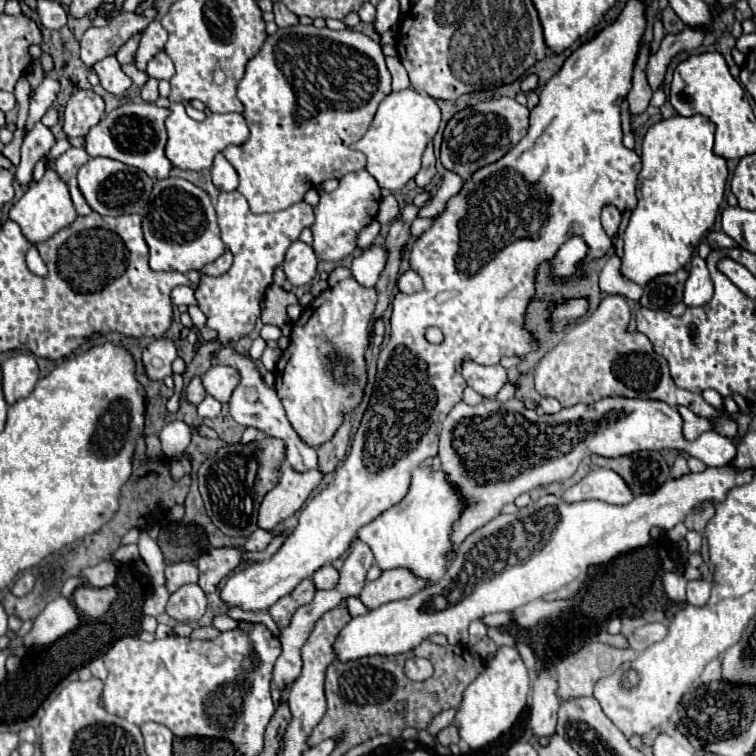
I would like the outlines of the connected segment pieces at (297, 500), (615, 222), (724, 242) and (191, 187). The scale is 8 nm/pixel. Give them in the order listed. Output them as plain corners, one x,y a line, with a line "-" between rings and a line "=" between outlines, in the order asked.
287,464
281,468
281,478
273,490
269,490
259,506
257,526
261,530
275,530
283,520
293,516
311,490
319,484
323,474
319,470
309,470
307,474
295,474
=
613,206
603,208
603,212
601,212
601,224
603,224
603,230
607,232
607,236
613,238
617,234
617,230
619,230
619,224
621,224
619,210
615,210
=
709,232
707,234
707,244
715,250
715,248
731,248
737,246
733,238
729,238
725,232
=
165,178
153,184
151,202
143,216
143,236
149,246
151,270
177,270
181,274
189,270
201,270
215,262
223,254
225,244
219,236
215,206
205,190
183,178

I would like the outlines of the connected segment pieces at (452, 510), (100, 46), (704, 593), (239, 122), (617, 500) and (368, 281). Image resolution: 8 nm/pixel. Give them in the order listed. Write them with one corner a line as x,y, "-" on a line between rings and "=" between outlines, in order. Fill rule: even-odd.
421,466
413,472
407,496
377,516
373,522
363,526
357,536
373,550
375,562
381,570
405,566
417,576
435,584
445,574
447,564
453,560
449,534
451,524
455,518
459,518
461,512
463,502
457,490
447,482
443,470
433,472
429,466
=
147,8
141,16
133,18
133,12
125,12
113,20
109,20
109,26
105,28
89,28
81,38
81,60
91,68
95,62
103,60
105,56
115,54
129,36
137,34
135,30
145,30
145,26
155,20
157,10
-
133,22
137,26
133,28
=
693,580
687,584
687,604
691,606
703,606
709,600
709,592
711,592
713,584
705,582
705,580
=
171,104
171,114
165,120
167,144
165,156
175,168
181,170
205,170
211,168
213,156
231,144
243,144
249,138
249,128
243,114
209,114
203,122
195,122
185,114
183,104
=
599,468
599,470
589,472
581,482
571,486
563,494
565,502
579,502
579,500
587,500
587,498
603,500
609,504
629,504
635,496
633,496
631,488
627,486
627,482
623,482
623,478
619,478
619,474
615,474
613,470
607,470
607,468
=
371,246
367,250
363,250
351,266
353,278
363,286
363,288
373,288
383,266
385,266
385,258
387,252
383,246

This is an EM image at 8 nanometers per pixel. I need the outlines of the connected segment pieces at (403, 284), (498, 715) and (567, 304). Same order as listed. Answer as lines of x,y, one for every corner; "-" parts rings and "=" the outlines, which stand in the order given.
407,270
407,272
403,272
403,274
397,278
397,288
399,288
401,292
405,292
405,294
413,294
413,292
417,292
417,290
423,288
423,280
419,278
417,272
=
515,646
497,648
493,660
487,662
485,672
481,672
463,692
463,702
457,708
455,722
459,724
461,740
471,750
479,750
507,732
523,712
529,696
529,674
=
567,298
565,302
553,306
551,318
549,318
549,328
553,332
561,332
567,324
585,316
587,310
589,310
587,298

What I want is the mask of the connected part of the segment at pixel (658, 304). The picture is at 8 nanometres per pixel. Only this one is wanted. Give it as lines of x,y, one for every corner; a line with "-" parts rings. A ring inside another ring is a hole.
681,268
673,274
663,274
645,284
645,292
639,300
641,306
649,310
671,310
683,300
683,282
687,280
687,270

